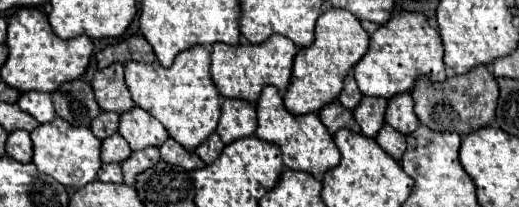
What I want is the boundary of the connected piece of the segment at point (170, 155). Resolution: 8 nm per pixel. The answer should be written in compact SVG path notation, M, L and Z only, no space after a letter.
M167 138L163 142L163 146L161 146L161 160L169 162L169 164L175 164L175 166L181 166L185 170L195 170L195 168L205 166L205 162L201 162L201 158L197 158L195 152L185 150L173 138Z

